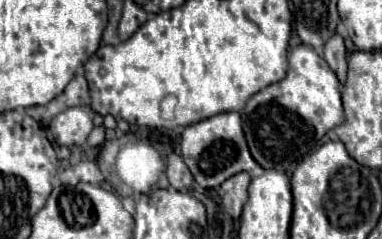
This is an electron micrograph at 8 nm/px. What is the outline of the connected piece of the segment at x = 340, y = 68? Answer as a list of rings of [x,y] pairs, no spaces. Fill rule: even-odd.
[[[335,32],[323,48],[323,58],[329,64],[329,68],[333,68],[333,72],[337,74],[339,82],[345,82],[347,76],[347,56],[345,56],[345,44],[343,44],[343,36],[339,32]]]

